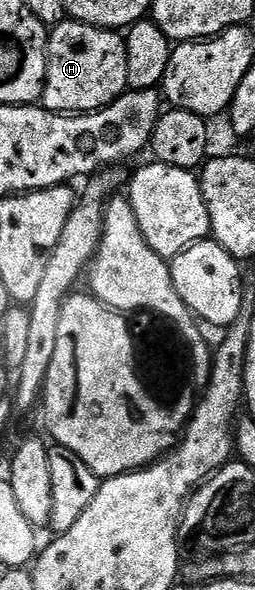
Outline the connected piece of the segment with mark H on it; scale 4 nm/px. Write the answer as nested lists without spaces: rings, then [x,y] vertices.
[[[64,21],[47,36],[47,80],[42,106],[65,115],[85,115],[107,107],[128,90],[124,36],[118,30]]]

